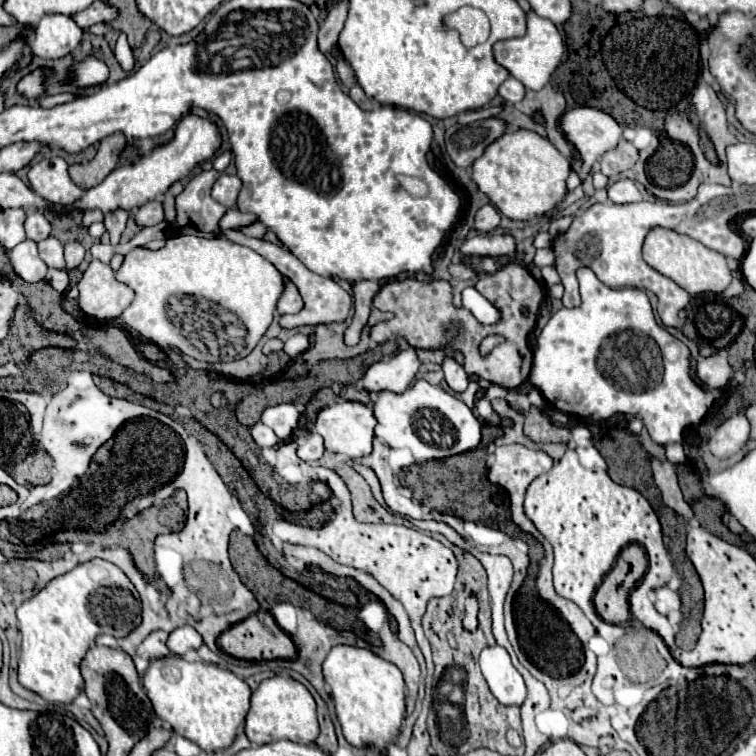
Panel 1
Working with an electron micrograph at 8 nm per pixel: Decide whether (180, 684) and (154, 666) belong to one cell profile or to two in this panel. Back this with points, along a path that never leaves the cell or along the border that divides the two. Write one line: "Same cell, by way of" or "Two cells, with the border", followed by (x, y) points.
Same cell, by way of (154, 676)

